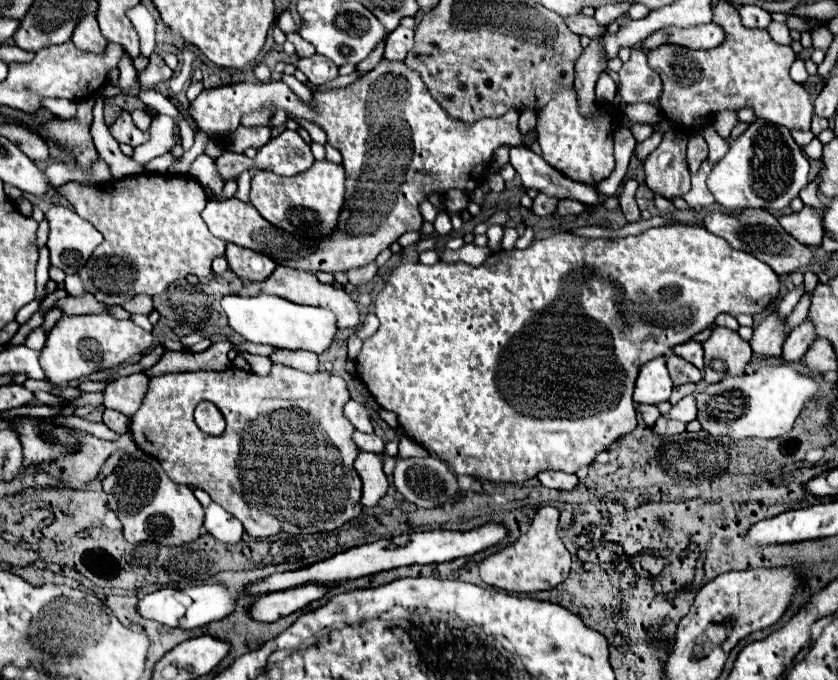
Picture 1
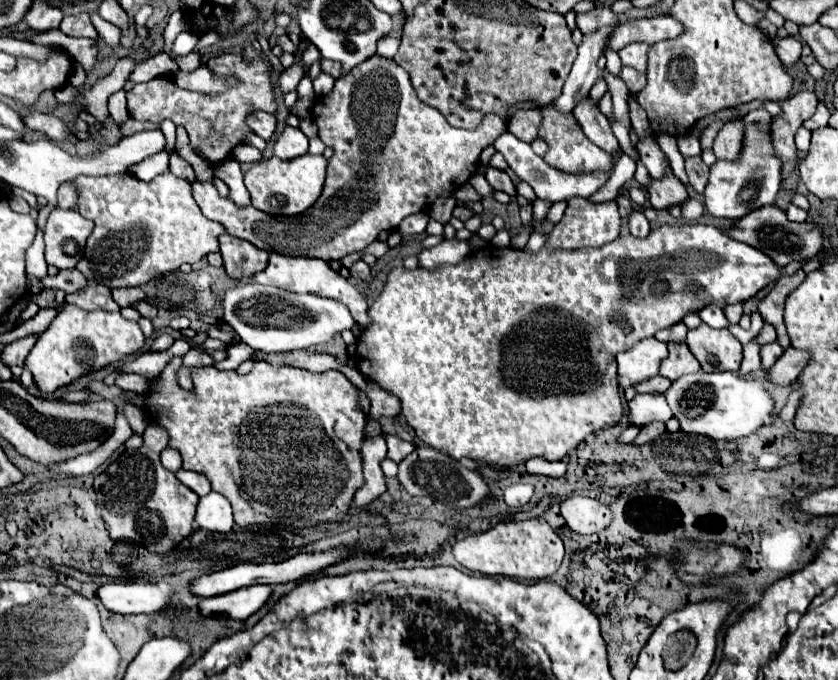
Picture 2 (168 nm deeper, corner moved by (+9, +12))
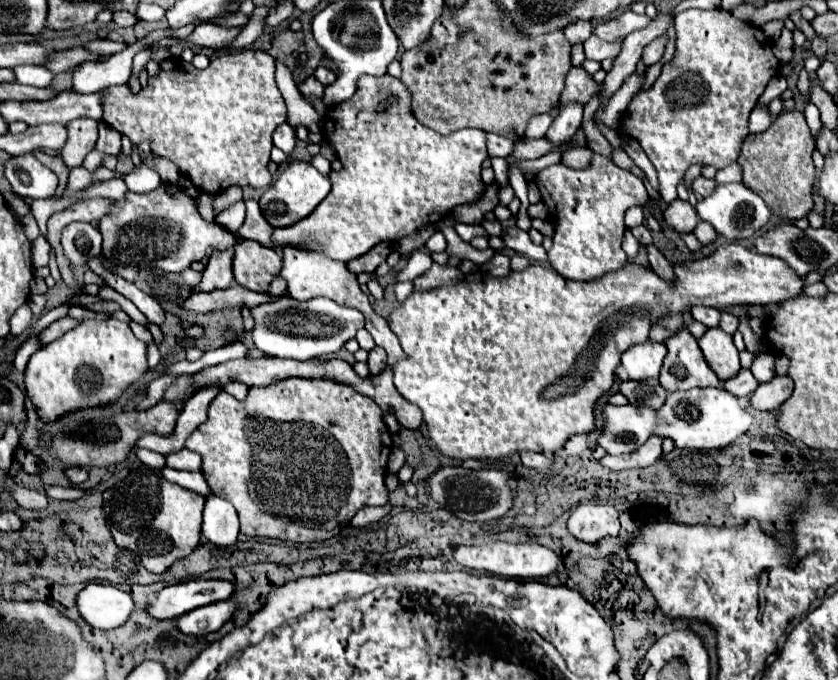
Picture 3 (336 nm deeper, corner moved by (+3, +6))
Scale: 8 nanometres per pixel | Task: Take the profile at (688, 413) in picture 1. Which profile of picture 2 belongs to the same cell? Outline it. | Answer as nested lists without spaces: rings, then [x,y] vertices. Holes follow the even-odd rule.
[[[637,394],[629,404],[629,426],[643,428],[651,422],[667,422],[673,414],[663,394]]]

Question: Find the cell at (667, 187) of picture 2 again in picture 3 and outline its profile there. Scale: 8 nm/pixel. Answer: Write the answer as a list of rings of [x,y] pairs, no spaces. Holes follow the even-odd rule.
[[[673,200],[671,204],[667,204],[667,208],[663,210],[663,218],[665,222],[677,230],[677,232],[693,232],[693,228],[699,222],[699,216],[695,214],[695,208],[687,202],[687,200]]]

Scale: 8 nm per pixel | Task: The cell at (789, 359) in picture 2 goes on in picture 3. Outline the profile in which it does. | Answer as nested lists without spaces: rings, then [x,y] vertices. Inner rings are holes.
[[[773,376],[769,382],[759,384],[751,402],[759,410],[775,410],[791,396],[791,390],[793,382],[789,376]]]

